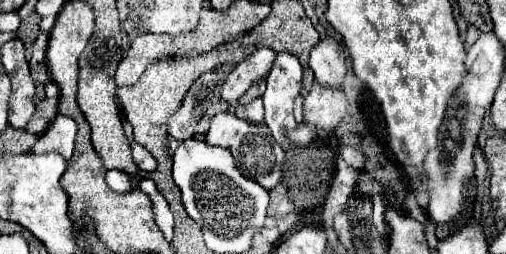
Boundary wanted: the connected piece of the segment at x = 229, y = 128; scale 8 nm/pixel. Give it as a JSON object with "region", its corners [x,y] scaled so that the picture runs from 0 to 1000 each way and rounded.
{"region":[[[435,441],[419,465],[415,512],[403,543],[415,575],[435,575],[435,583],[451,583],[462,614],[466,654],[502,717],[510,717],[514,732],[522,732],[526,748],[538,748],[553,701],[557,701],[557,630],[561,630],[561,598],[553,583],[553,567],[545,567],[545,551],[538,543],[534,512],[526,488],[494,488],[474,472],[462,441]]]}

